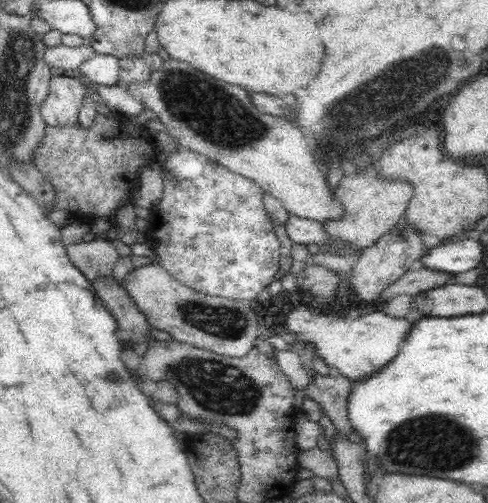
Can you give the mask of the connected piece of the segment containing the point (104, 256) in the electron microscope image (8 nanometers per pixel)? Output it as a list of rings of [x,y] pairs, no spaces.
[[[98,238],[65,246],[70,261],[84,273],[89,283],[98,276],[112,276],[119,256],[108,239]]]

